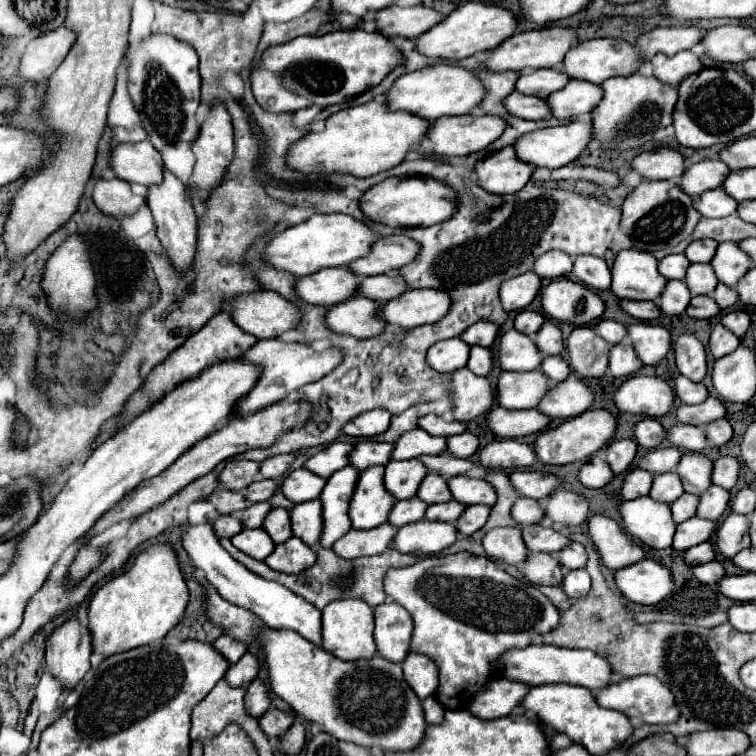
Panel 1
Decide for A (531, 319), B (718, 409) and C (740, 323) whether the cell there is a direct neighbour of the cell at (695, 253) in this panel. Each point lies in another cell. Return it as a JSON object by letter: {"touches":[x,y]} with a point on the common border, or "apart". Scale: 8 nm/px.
{"A":"apart","B":"apart","C":"apart"}

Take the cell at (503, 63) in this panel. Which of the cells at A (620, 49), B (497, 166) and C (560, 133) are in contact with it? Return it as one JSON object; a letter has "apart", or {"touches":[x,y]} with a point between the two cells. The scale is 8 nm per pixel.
{"A":{"touches":[566,54]},"B":"apart","C":"apart"}

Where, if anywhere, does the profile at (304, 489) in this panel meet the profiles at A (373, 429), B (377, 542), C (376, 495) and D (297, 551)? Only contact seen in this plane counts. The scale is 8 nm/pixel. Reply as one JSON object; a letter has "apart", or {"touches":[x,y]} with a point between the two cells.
{"A":"apart","B":"apart","C":"apart","D":"apart"}

